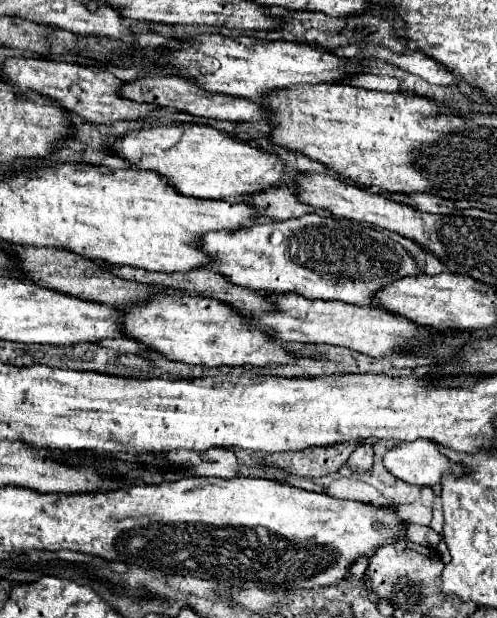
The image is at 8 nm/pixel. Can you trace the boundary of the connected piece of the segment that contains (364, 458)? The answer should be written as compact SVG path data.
M361 443L349 457L347 465L353 469L353 471L359 471L359 473L367 473L373 469L373 447L371 443Z

